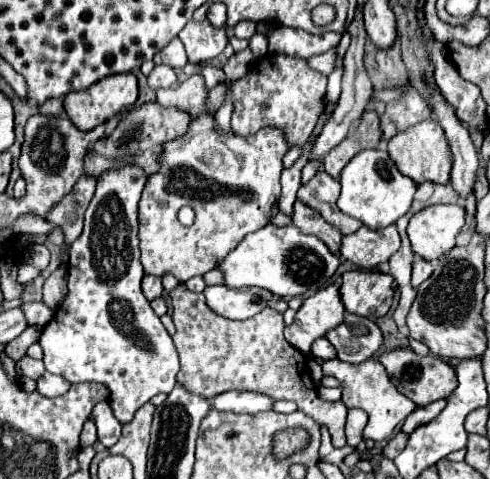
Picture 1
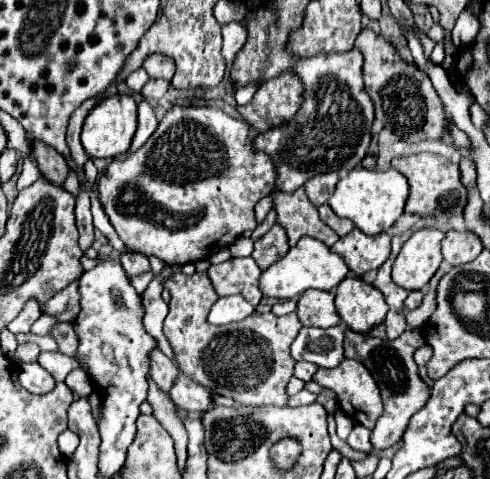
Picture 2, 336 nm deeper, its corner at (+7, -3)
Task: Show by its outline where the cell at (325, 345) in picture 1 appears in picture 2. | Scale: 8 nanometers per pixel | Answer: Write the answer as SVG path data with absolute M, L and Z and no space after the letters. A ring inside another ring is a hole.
M296 362L296 368L294 368L294 376L302 382L310 382L312 380L312 374L316 372L318 368L308 364L308 362Z

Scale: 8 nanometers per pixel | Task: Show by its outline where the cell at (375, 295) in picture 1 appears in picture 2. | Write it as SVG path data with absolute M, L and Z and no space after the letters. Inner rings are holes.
M346 276L338 284L336 308L342 322L358 334L368 334L374 326L382 324L388 312L380 290L362 282L358 276Z

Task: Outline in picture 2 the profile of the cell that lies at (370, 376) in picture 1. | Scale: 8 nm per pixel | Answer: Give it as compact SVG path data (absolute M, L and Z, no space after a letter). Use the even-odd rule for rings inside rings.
M342 360L336 368L318 368L316 374L312 376L312 380L316 380L320 386L330 388L332 392L336 392L338 404L342 408L344 414L348 414L352 420L364 424L366 428L374 428L380 412L382 412L382 398L380 398L380 390L374 382L374 378L370 376L370 372L356 360Z

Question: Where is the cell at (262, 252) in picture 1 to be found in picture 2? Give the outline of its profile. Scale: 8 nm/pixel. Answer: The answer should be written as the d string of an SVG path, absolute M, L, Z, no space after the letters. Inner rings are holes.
M304 236L294 248L290 248L290 252L282 260L278 260L276 264L272 264L272 268L262 272L260 290L266 296L288 300L288 298L300 296L302 292L306 292L310 288L332 290L348 276L348 272L350 270L348 270L346 262L344 262L344 258L340 254L330 252L330 248L324 242Z

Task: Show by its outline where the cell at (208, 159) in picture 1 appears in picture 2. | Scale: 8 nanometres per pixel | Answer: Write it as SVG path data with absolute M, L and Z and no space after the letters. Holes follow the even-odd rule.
M170 108L140 150L126 154L126 158L112 160L106 166L98 180L102 208L122 242L146 256L156 256L172 266L210 258L218 252L218 244L220 248L226 248L242 232L256 228L254 204L274 188L276 168L272 168L270 156L264 156L250 146L252 136L248 124L218 108Z

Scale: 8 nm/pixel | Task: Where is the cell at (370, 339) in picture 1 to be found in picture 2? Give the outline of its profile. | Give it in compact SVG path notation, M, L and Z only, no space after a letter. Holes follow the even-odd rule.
M302 328L290 346L294 360L306 360L322 368L334 368L344 360L344 328Z

